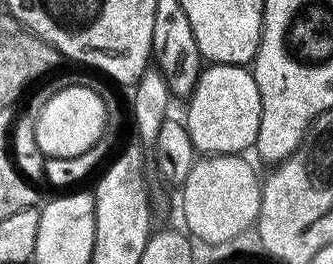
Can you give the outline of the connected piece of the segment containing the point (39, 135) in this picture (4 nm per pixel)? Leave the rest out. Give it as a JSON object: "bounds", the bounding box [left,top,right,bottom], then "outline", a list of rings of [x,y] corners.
{"bounds":[33,84,105,158],"outline":[[[69,84],[47,97],[33,124],[33,140],[45,158],[75,158],[75,154],[91,150],[105,135],[105,100],[85,84]]]}

